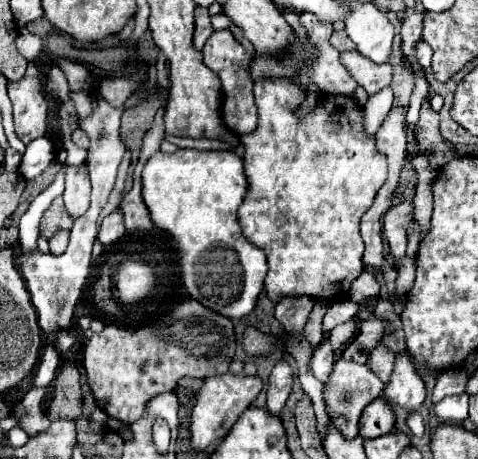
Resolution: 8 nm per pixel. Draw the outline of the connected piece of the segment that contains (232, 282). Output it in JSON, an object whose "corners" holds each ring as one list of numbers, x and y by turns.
{"corners":[[179,149,171,155,157,151,143,167,143,203,149,209,153,225,169,233,175,249,179,251,181,277,189,297,229,319,239,319,253,311,267,273,265,251,257,245,251,245,243,237,237,223,237,207,243,203,245,193,247,179,243,173,243,161,235,151]]}

